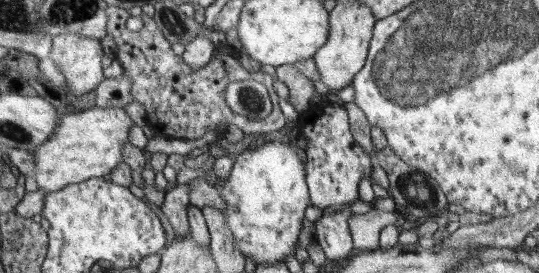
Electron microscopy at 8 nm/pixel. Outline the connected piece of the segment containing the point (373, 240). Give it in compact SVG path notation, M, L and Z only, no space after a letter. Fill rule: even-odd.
M377 209L362 213L362 215L353 215L349 218L353 244L363 251L376 250L381 229L386 225L399 225L403 217L398 210L386 213Z

